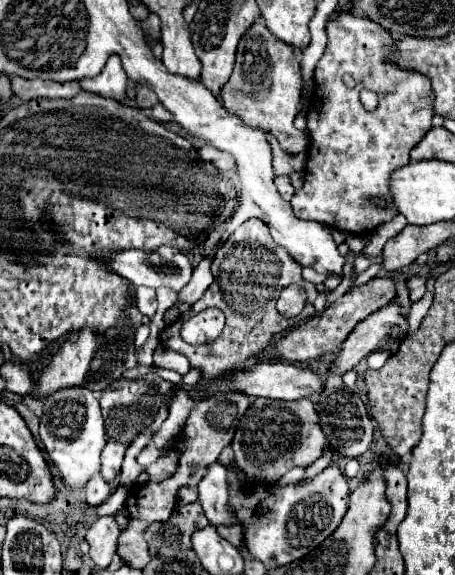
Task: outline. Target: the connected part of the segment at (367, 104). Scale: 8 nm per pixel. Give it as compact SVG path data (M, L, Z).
M362 90L360 93L360 102L364 109L373 111L378 105L378 97L374 92Z

